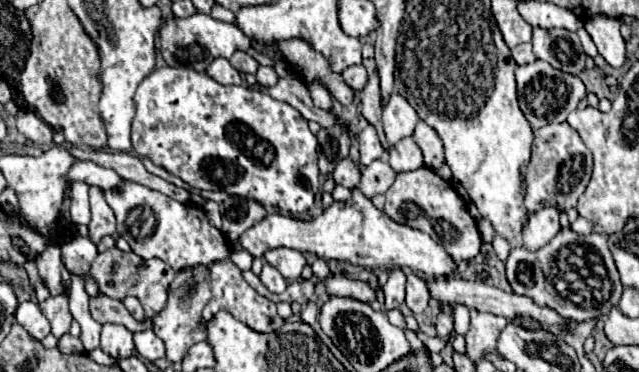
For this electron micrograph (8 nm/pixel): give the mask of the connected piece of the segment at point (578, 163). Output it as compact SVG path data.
M547 124L533 132L533 154L525 172L525 210L531 218L537 210L551 206L559 214L567 212L577 204L577 198L589 182L593 158L589 148L583 144L581 136L569 124Z

